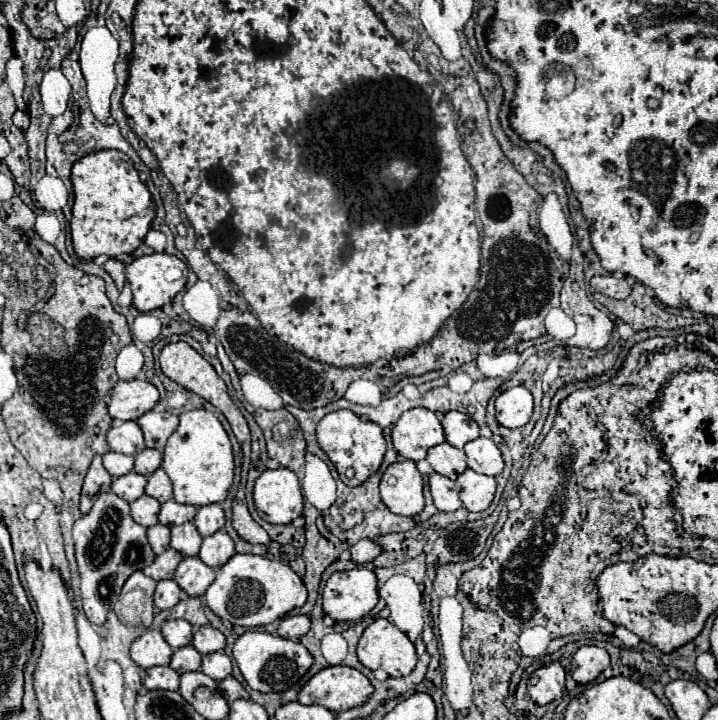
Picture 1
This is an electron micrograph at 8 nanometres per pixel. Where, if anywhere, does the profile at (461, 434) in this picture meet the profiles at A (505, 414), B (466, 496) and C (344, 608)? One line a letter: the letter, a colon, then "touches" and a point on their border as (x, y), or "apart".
A: apart
B: apart
C: apart

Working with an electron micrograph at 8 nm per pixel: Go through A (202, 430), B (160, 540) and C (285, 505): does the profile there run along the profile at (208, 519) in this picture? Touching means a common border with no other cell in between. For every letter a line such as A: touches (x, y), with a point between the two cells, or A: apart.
A: touches (207, 504)
B: apart
C: apart

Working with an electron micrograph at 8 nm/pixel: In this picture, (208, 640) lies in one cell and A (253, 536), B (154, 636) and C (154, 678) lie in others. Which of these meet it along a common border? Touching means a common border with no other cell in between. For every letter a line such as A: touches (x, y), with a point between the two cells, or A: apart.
A: apart
B: apart
C: apart

